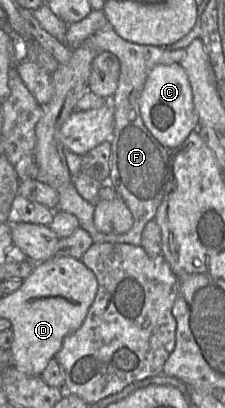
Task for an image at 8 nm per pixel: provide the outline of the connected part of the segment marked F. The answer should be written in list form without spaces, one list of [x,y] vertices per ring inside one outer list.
[[[107,27],[88,37],[84,43],[94,52],[110,52],[120,61],[121,74],[113,98],[115,127],[111,142],[110,183],[129,208],[132,227],[123,234],[104,234],[94,225],[96,204],[83,199],[73,182],[62,185],[57,191],[57,210],[70,213],[78,218],[80,228],[86,230],[94,243],[141,244],[145,225],[154,219],[156,211],[165,195],[168,181],[168,162],[171,148],[164,147],[146,128],[140,115],[140,98],[146,79],[151,70],[159,64],[180,63],[186,49],[169,50],[164,47],[140,45],[122,39],[113,28]]]

